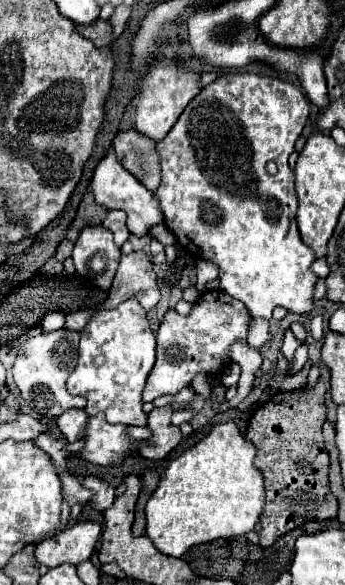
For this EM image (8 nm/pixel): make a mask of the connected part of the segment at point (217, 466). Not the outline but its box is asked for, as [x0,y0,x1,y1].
[146,422,266,558]

